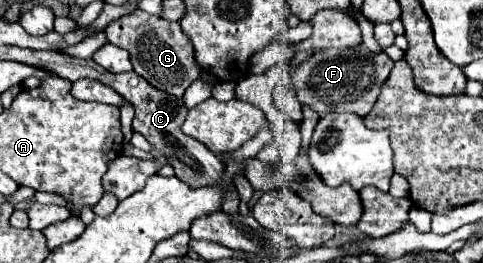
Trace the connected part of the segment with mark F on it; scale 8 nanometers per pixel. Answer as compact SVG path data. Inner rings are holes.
M363 43L345 49L319 49L313 51L311 57L297 69L293 69L291 89L295 91L299 103L311 107L319 117L325 117L327 113L355 113L365 117L373 109L391 67L393 61L383 51L373 53Z

